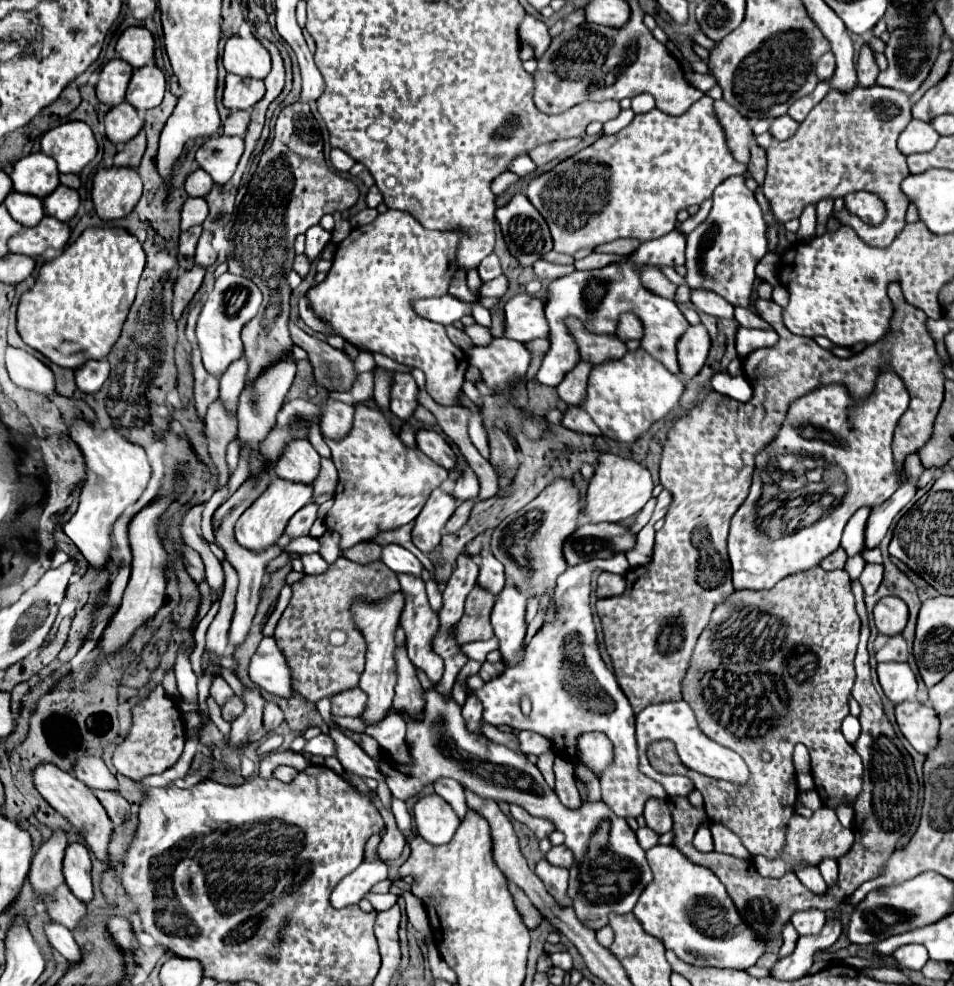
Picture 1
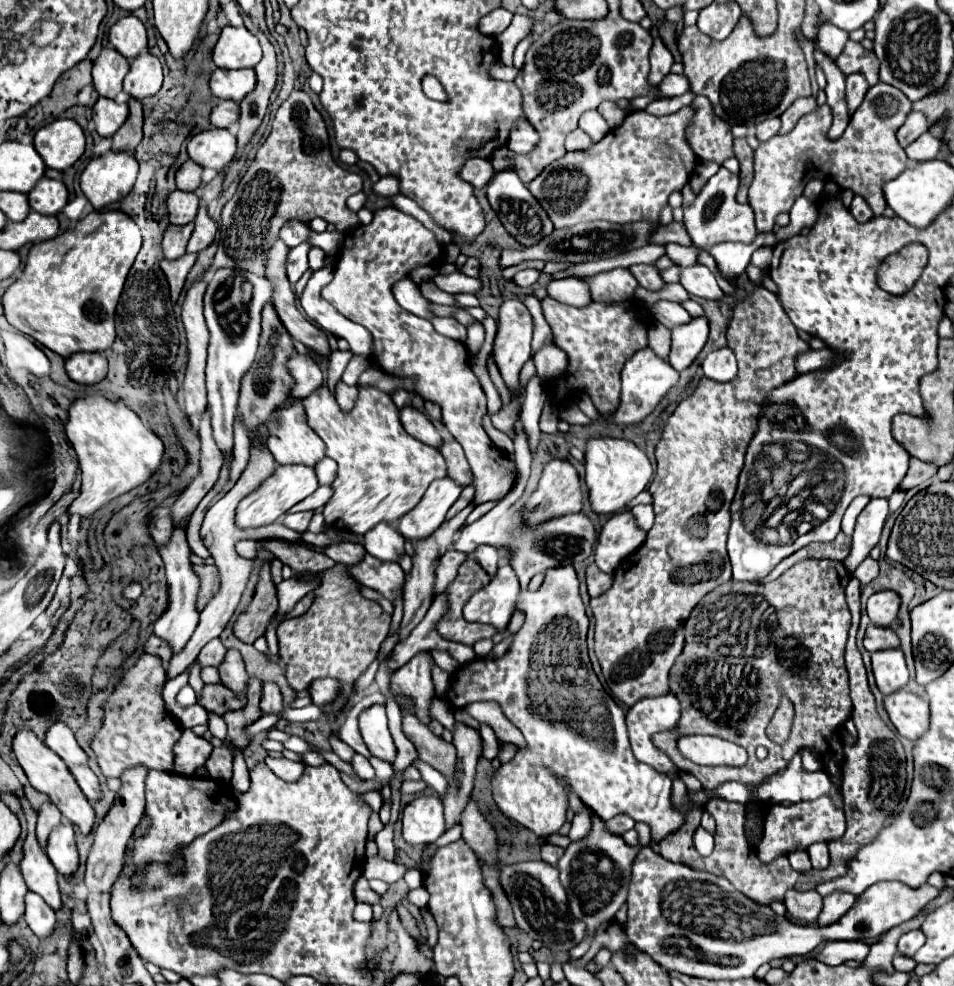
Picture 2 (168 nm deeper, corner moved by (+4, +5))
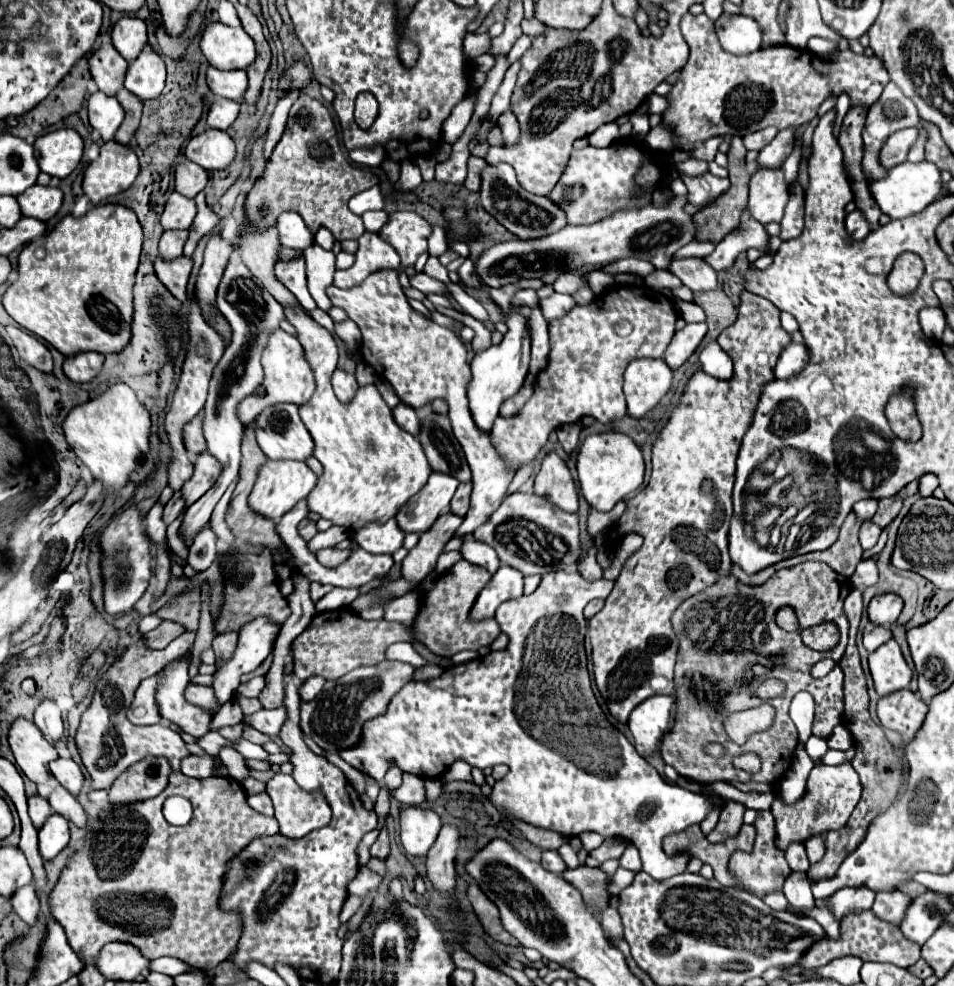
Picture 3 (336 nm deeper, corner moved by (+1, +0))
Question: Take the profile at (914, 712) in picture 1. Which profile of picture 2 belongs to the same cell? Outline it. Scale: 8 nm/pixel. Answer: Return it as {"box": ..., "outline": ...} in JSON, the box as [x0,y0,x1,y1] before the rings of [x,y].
{"box":[883,690,929,740],"outline":[[[897,690],[885,696],[883,706],[897,732],[909,740],[917,740],[929,728],[929,704],[913,692]]]}

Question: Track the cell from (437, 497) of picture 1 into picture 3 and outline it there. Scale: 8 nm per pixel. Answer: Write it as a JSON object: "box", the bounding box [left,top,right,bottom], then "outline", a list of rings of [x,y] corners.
{"box":[396,473,460,533],"outline":[[[432,473],[426,487],[414,495],[402,511],[396,515],[398,527],[404,533],[424,533],[434,525],[434,521],[448,511],[450,501],[458,489],[460,481],[446,473]]]}

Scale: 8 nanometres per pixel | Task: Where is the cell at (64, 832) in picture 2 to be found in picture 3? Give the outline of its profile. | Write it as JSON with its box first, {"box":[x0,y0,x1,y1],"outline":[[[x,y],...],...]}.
{"box":[38,813,70,861],"outline":[[[54,813],[46,823],[44,827],[38,831],[38,837],[40,837],[40,855],[46,859],[46,861],[52,861],[70,841],[70,831],[68,831],[68,821]]]}

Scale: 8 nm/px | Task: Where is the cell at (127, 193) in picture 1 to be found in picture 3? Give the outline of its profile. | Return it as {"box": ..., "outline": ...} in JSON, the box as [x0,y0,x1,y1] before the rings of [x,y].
{"box":[84,139,138,205],"outline":[[[114,139],[106,141],[100,149],[100,157],[84,171],[84,195],[92,205],[100,205],[108,197],[126,191],[138,177],[138,169],[138,157],[132,147],[120,145]]]}

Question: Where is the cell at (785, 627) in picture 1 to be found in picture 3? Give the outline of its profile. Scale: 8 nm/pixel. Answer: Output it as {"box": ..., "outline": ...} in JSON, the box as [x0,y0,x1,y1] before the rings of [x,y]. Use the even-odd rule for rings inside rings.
{"box":[660,561,850,783],"outline":[[[804,561],[796,567],[790,567],[790,569],[780,569],[768,583],[764,585],[758,585],[758,587],[748,587],[748,585],[742,585],[740,581],[736,581],[734,575],[728,575],[724,579],[718,581],[718,585],[706,589],[704,593],[698,593],[690,599],[686,599],[674,613],[674,631],[680,639],[680,651],[678,651],[678,661],[676,661],[676,669],[674,669],[674,683],[676,683],[676,711],[674,711],[674,723],[672,723],[672,731],[666,733],[662,737],[662,743],[660,743],[660,753],[662,753],[662,759],[666,761],[666,765],[672,765],[682,777],[688,777],[696,783],[714,783],[714,781],[756,781],[756,783],[774,783],[778,781],[784,771],[792,765],[792,757],[794,757],[794,749],[796,749],[796,725],[792,723],[790,715],[788,715],[788,703],[792,701],[792,697],[798,693],[798,691],[808,691],[812,693],[814,701],[816,701],[816,719],[814,719],[814,735],[816,737],[828,737],[832,733],[832,729],[842,721],[842,709],[844,709],[844,701],[842,701],[842,689],[844,689],[844,681],[842,681],[842,669],[836,665],[824,679],[814,679],[810,669],[814,663],[826,659],[826,657],[834,657],[836,663],[838,659],[842,657],[844,649],[846,649],[846,641],[848,641],[848,619],[844,615],[844,597],[850,593],[850,581],[848,579],[838,579],[838,573],[828,567],[826,563],[818,563],[818,561]],[[716,601],[716,609],[710,609],[706,603],[712,603]],[[762,607],[764,607],[764,623],[766,623],[766,633],[764,633],[764,639],[762,639]],[[782,607],[792,607],[798,615],[798,621],[800,625],[818,625],[818,623],[824,623],[824,621],[834,621],[838,627],[840,627],[840,641],[838,641],[838,647],[834,647],[832,651],[826,651],[826,653],[820,653],[820,651],[814,651],[810,647],[806,647],[800,639],[798,633],[788,633],[784,629],[780,629],[776,625],[776,611],[782,609]],[[770,657],[778,657],[780,661],[774,665],[774,667],[764,667],[760,669],[762,665],[762,659],[770,659]],[[768,677],[776,677],[776,679],[782,679],[786,683],[786,693],[778,699],[772,699],[770,703],[776,707],[776,719],[774,719],[774,725],[764,731],[764,733],[758,733],[754,737],[750,737],[744,747],[736,745],[730,741],[730,737],[726,735],[724,731],[724,719],[730,715],[730,713],[736,713],[736,711],[746,711],[750,707],[758,707],[760,705],[760,697],[756,695],[740,695],[740,689],[748,689],[748,693],[752,693],[752,685],[756,687],[756,679],[760,681],[762,679],[768,679]],[[710,741],[716,741],[716,743],[722,743],[728,751],[726,757],[722,759],[714,759],[706,753],[702,753],[704,745],[710,743]],[[734,753],[742,755],[742,753],[756,753],[760,755],[762,759],[762,769],[754,775],[748,775],[748,773],[732,773],[732,757]]]}

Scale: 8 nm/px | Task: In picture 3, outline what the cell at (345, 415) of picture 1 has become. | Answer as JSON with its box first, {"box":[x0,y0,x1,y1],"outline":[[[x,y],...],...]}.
{"box":[332,369,358,403],"outline":[[[336,369],[334,375],[332,375],[332,387],[334,387],[334,393],[336,397],[346,403],[346,401],[352,401],[354,393],[358,391],[358,383],[354,379],[352,373],[346,373],[346,371],[340,371]]]}

